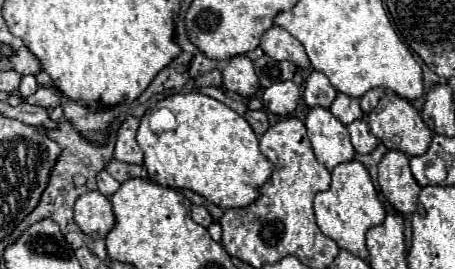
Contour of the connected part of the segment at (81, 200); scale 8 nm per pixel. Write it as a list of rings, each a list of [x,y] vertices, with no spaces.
[[[100,191],[80,195],[74,205],[74,221],[82,233],[94,239],[104,239],[114,225],[114,213],[108,197],[104,197]]]

